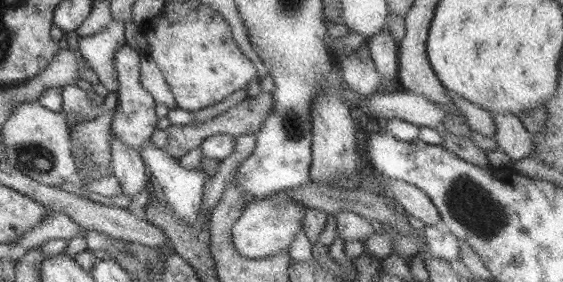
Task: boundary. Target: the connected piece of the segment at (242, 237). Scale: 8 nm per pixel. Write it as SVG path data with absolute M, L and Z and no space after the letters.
M279 191L270 197L256 199L245 205L241 216L233 225L233 248L239 256L252 260L277 256L289 250L297 234L302 231L306 209L294 201L287 191Z

